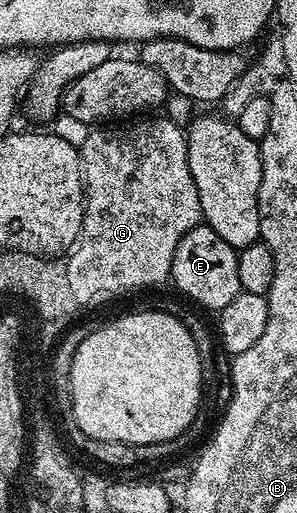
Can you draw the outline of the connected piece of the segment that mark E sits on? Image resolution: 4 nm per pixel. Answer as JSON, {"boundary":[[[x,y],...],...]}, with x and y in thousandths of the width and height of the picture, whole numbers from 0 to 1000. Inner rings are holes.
{"boundary":[[[670,437],[630,450],[589,483],[576,515],[576,550],[643,587],[667,589],[717,608],[741,608],[754,596],[778,593],[778,585],[791,585],[798,573],[815,571],[798,487],[764,476],[764,468],[737,460],[737,452],[724,452],[707,441]]]}

